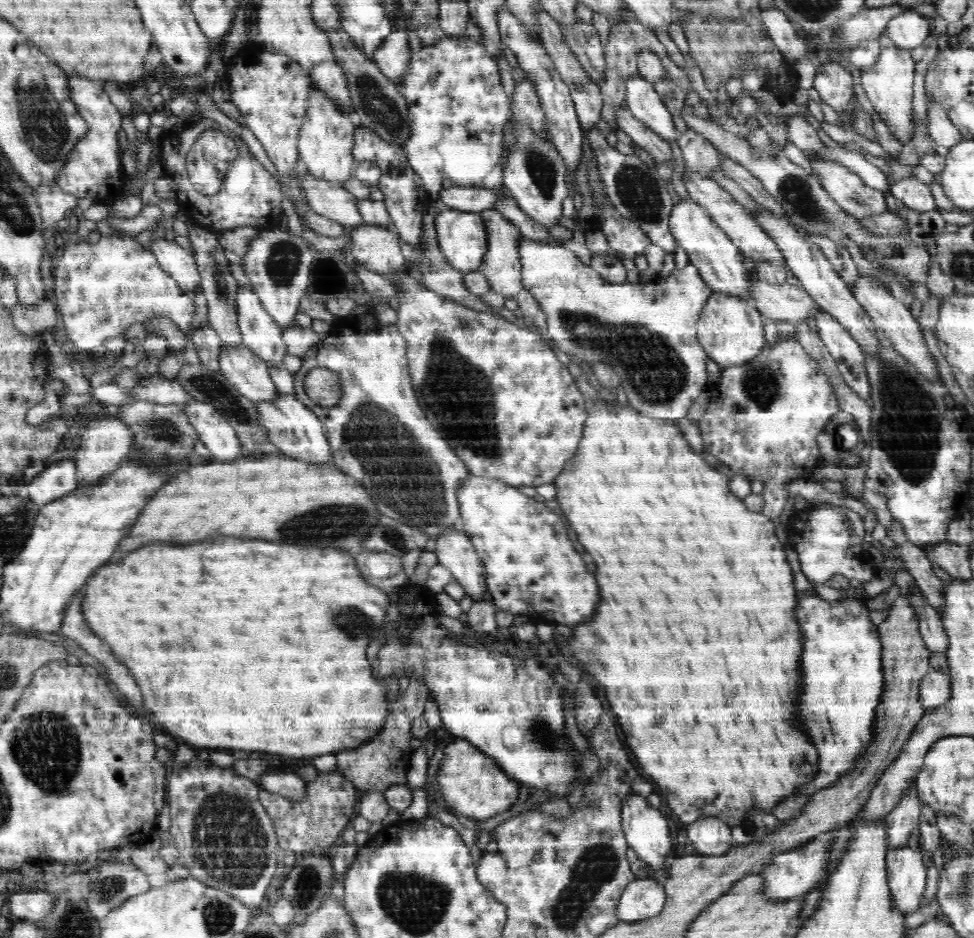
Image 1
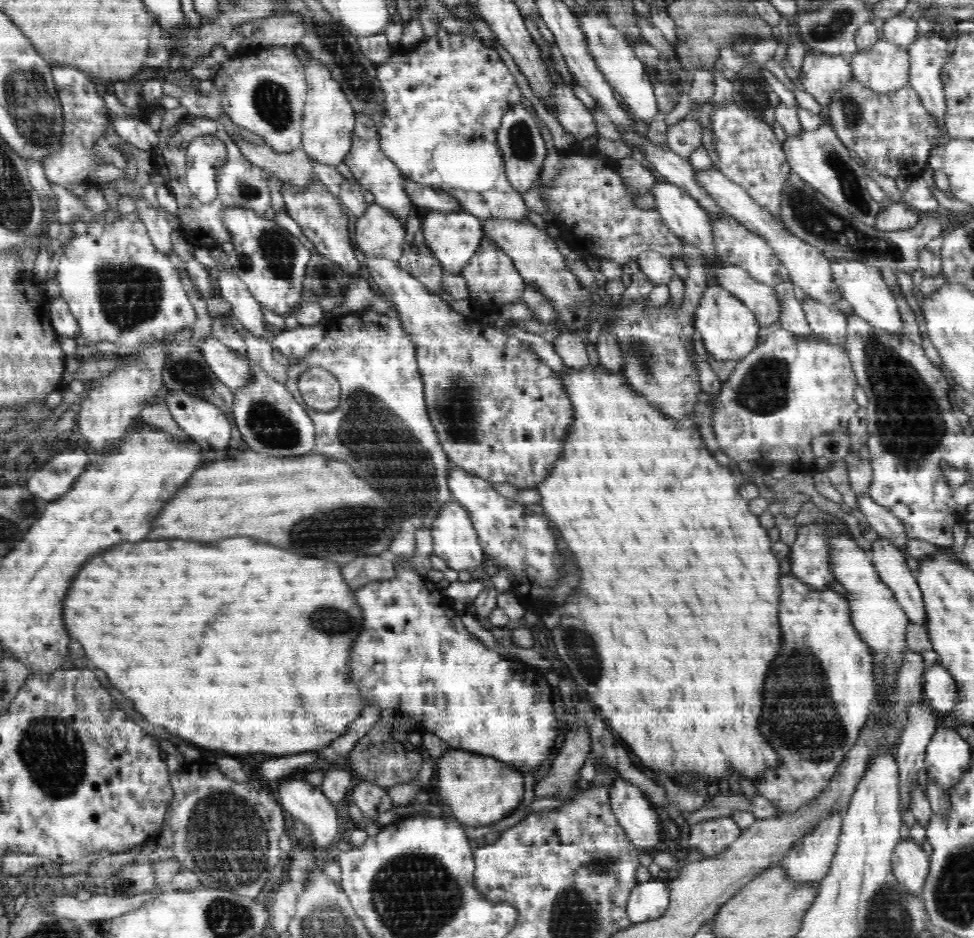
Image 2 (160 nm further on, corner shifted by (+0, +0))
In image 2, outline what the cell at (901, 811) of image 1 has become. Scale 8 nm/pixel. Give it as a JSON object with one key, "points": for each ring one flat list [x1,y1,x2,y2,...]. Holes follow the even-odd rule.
{"points":[[922,704,910,708,908,724,904,726,903,736,899,746,895,748,896,763,898,763,898,777,900,777,900,799,902,799,902,813,904,805,909,808,909,794,917,783,918,772,925,768,925,753,936,732,933,721,937,713,932,708]]}

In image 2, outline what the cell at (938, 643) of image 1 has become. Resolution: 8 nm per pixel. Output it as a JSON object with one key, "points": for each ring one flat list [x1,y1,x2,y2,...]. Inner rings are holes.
{"points":[[878,537,871,542,872,560,883,583,894,593,895,600,905,611,909,623,928,626,927,606,914,572,906,564,906,556,890,539]]}

